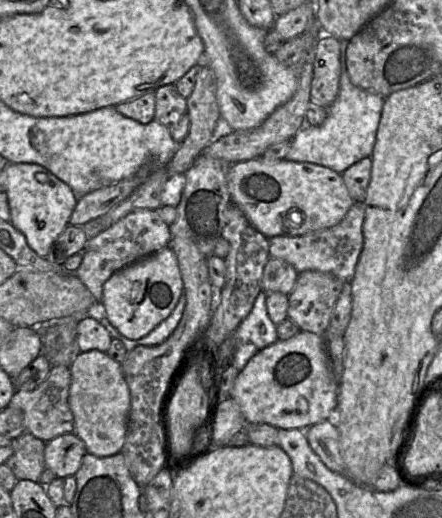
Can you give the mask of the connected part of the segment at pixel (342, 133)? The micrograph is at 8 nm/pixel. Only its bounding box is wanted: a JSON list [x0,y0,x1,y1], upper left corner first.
[285,40,385,174]

